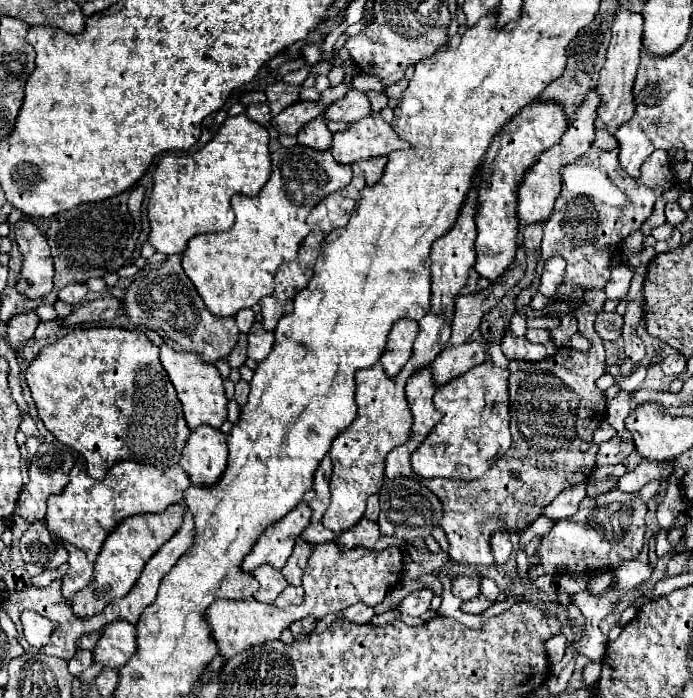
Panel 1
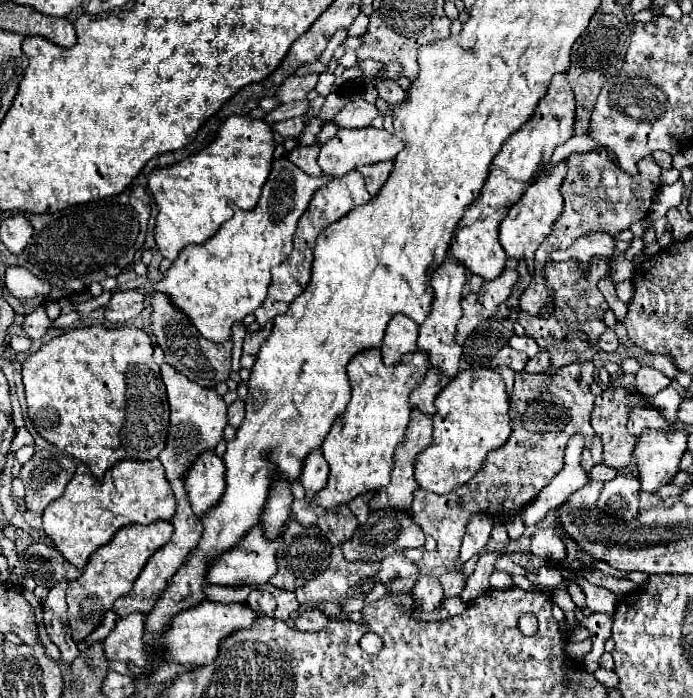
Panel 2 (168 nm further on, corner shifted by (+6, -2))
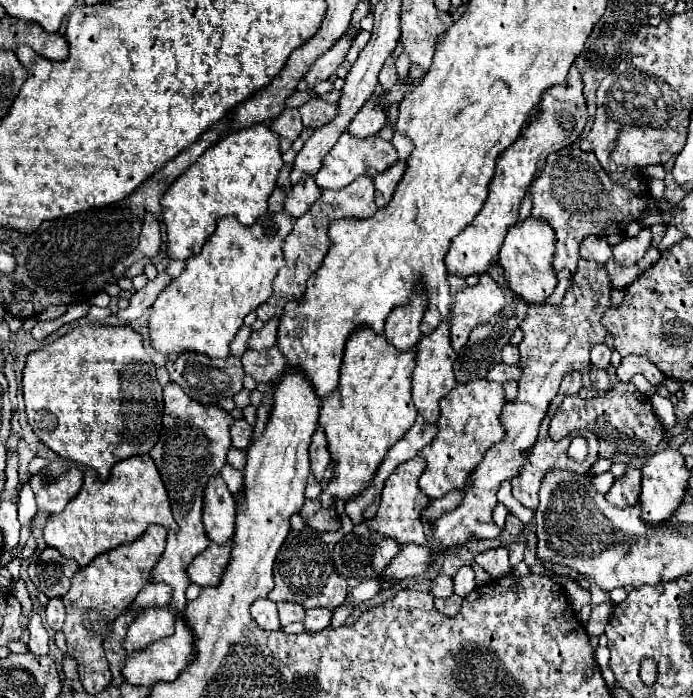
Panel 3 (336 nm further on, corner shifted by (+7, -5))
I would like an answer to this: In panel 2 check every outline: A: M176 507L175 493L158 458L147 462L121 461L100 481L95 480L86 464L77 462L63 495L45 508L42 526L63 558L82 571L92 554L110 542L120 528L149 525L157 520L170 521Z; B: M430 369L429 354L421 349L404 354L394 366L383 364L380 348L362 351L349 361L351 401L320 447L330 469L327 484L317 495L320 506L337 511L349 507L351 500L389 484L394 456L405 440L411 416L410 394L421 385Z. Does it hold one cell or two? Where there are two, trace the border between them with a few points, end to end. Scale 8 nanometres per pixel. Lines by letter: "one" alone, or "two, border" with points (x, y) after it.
A: one
B: one

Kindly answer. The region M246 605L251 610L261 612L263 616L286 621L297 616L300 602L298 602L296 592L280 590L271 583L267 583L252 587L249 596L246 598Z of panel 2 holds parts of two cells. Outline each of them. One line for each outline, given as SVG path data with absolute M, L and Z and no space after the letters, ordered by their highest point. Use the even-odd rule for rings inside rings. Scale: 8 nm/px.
M271 583L256 585L256 589L263 589L273 594L273 597L276 600L276 607L272 617L279 621L286 621L297 616L300 602L298 602L296 592L280 590L280 588L271 585Z
M252 587L249 596L246 598L246 605L249 606L251 610L261 612L263 616L272 617L276 607L276 600L271 592Z

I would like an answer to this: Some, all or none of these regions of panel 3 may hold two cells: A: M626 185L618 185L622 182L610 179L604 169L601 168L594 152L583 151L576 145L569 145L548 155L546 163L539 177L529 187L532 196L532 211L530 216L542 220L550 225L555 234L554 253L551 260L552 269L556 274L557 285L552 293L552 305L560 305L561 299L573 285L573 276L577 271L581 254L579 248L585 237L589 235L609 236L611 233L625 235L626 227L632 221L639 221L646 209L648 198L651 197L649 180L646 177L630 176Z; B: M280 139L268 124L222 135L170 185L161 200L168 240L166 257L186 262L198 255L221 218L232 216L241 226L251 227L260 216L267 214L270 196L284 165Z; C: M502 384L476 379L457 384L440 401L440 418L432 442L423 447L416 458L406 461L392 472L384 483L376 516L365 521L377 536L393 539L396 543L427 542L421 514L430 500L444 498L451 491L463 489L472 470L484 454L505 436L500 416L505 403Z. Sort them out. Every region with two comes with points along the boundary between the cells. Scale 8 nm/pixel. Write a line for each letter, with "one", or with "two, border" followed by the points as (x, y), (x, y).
A: one
B: one
C: two, border (418, 456), (424, 461), (423, 472), (419, 476), (418, 486), (430, 499)

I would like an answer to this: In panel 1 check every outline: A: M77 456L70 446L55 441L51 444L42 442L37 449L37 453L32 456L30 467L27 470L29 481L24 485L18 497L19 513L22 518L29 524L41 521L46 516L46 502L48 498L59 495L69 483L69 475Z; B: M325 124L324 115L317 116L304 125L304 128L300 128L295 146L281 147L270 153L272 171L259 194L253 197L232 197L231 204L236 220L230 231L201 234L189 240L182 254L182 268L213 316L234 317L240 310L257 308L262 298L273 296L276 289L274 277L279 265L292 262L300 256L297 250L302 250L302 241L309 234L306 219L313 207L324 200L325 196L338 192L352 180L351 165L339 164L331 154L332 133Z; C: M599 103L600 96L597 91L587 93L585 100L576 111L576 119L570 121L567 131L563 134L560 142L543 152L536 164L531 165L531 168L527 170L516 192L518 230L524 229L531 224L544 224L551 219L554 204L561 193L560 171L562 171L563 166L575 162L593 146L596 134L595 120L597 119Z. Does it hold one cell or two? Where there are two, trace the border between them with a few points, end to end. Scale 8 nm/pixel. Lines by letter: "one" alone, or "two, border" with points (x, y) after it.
A: one
B: two, border (298, 143), (319, 150), (329, 149)
C: one

